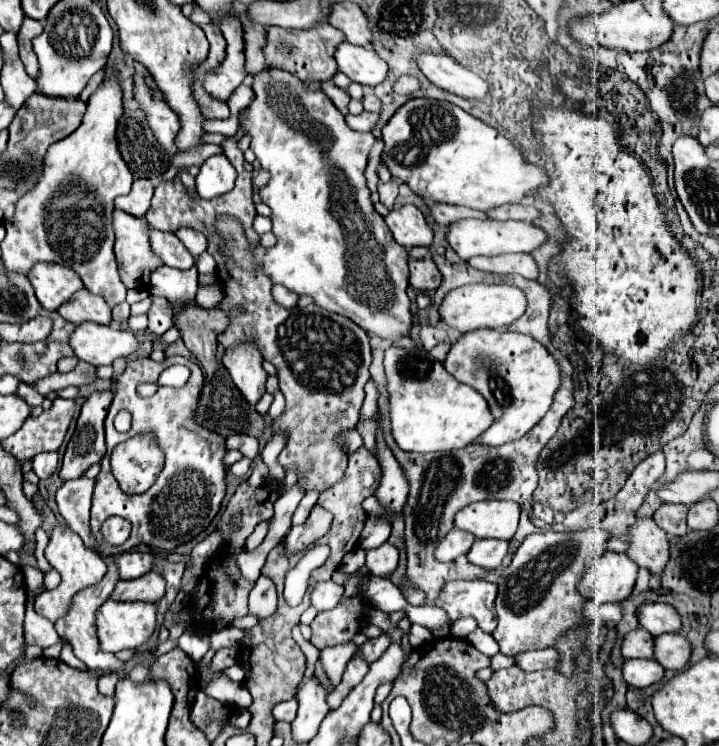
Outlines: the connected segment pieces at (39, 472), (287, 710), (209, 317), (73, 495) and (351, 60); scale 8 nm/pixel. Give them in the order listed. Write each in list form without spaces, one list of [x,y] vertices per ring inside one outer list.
[[[42,452],[34,456],[34,472],[40,480],[46,480],[58,466],[58,452]]]
[[[296,698],[280,702],[280,704],[274,706],[274,718],[284,720],[284,722],[292,722],[294,716],[296,716],[296,710],[298,710],[298,700]]]
[[[188,304],[180,312],[174,310],[174,322],[180,326],[186,348],[196,356],[202,368],[216,368],[216,336],[228,326],[228,314],[222,308],[198,310]]]
[[[78,478],[72,482],[64,482],[62,488],[56,492],[56,502],[62,518],[74,528],[74,532],[84,540],[90,550],[98,550],[98,542],[90,532],[90,500],[96,480]]]
[[[342,42],[336,50],[336,62],[340,72],[344,72],[352,82],[364,86],[376,86],[388,76],[388,64],[374,52],[372,46]]]

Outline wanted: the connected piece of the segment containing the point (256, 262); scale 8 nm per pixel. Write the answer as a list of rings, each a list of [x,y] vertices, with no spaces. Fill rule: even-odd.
[[[266,68],[256,74],[252,88],[256,98],[248,106],[248,114],[242,118],[240,126],[252,136],[250,148],[258,162],[272,174],[268,186],[260,190],[260,198],[272,210],[272,232],[278,242],[272,248],[261,245],[252,248],[241,222],[232,216],[220,215],[216,218],[216,228],[218,236],[224,240],[222,254],[230,256],[242,270],[260,270],[272,284],[282,284],[296,294],[312,296],[320,308],[350,318],[368,334],[386,338],[392,344],[410,336],[412,302],[406,294],[408,252],[394,240],[384,218],[374,210],[364,178],[368,152],[376,142],[374,136],[370,132],[352,130],[324,92],[306,90],[304,82],[278,68]]]

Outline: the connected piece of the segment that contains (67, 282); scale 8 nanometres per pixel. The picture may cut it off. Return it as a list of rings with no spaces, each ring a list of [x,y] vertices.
[[[36,264],[28,278],[36,290],[38,302],[46,310],[58,310],[72,298],[74,292],[84,288],[82,280],[72,268],[56,264]]]

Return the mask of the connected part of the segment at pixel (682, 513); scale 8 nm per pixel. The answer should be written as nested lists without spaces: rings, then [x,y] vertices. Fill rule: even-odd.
[[[662,504],[654,514],[654,522],[662,530],[666,530],[670,536],[686,536],[688,534],[688,526],[686,526],[688,510],[690,506],[686,504]]]

